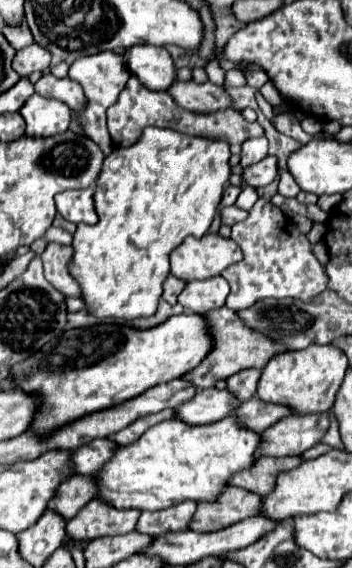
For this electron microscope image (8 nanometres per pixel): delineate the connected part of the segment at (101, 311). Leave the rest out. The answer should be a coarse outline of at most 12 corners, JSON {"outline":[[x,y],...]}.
{"outline":[[147,127],[105,159],[71,275],[95,317],[157,311],[229,143]]}

